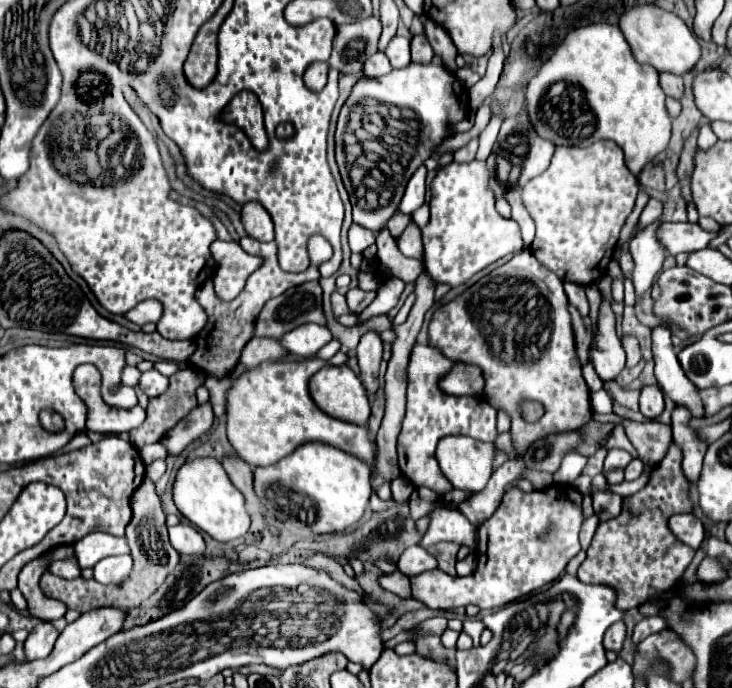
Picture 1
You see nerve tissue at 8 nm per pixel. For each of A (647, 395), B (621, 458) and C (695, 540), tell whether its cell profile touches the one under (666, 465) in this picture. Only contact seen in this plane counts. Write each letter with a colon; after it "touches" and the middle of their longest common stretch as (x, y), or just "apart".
A: apart
B: apart
C: touches (675, 535)

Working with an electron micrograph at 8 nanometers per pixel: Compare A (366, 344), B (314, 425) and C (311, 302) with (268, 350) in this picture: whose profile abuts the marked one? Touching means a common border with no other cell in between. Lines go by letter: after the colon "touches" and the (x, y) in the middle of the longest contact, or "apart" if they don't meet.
A: apart
B: touches (265, 361)
C: touches (267, 337)

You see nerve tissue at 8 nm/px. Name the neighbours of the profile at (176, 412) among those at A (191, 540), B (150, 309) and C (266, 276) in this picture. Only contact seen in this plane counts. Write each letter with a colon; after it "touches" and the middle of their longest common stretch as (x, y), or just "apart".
A: apart
B: apart
C: touches (197, 369)

